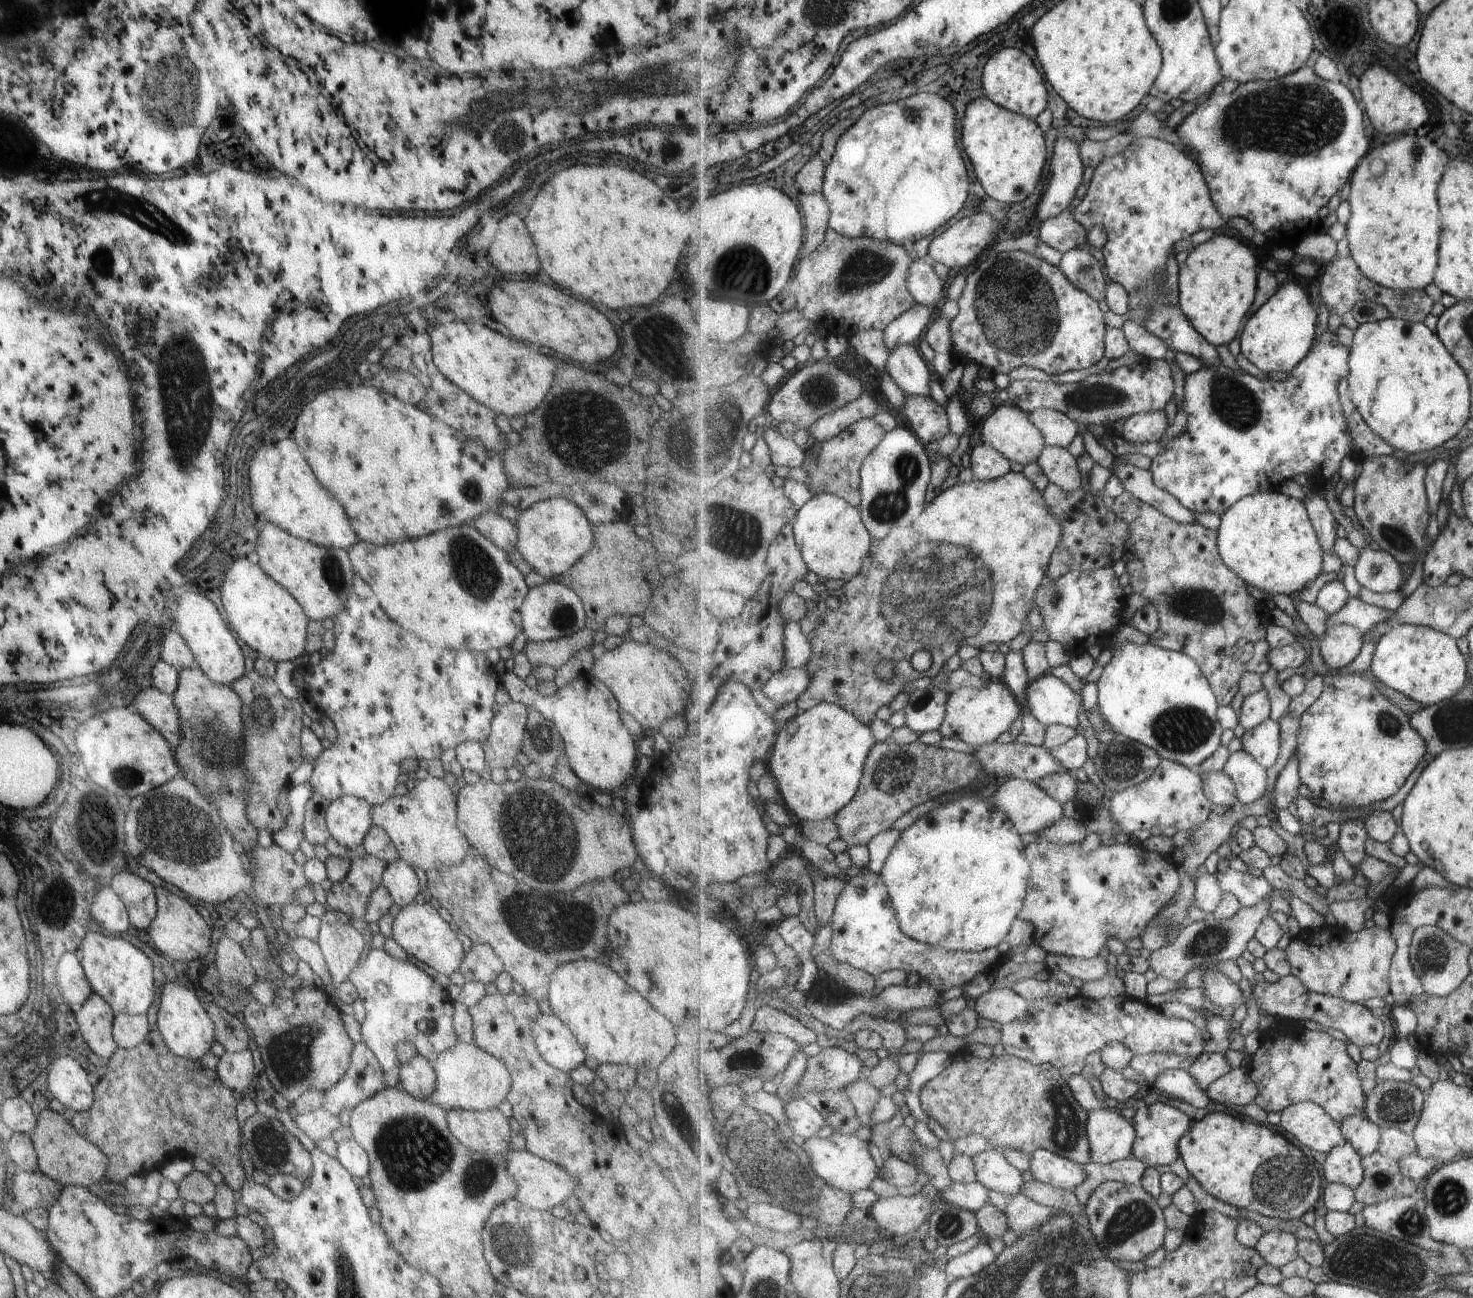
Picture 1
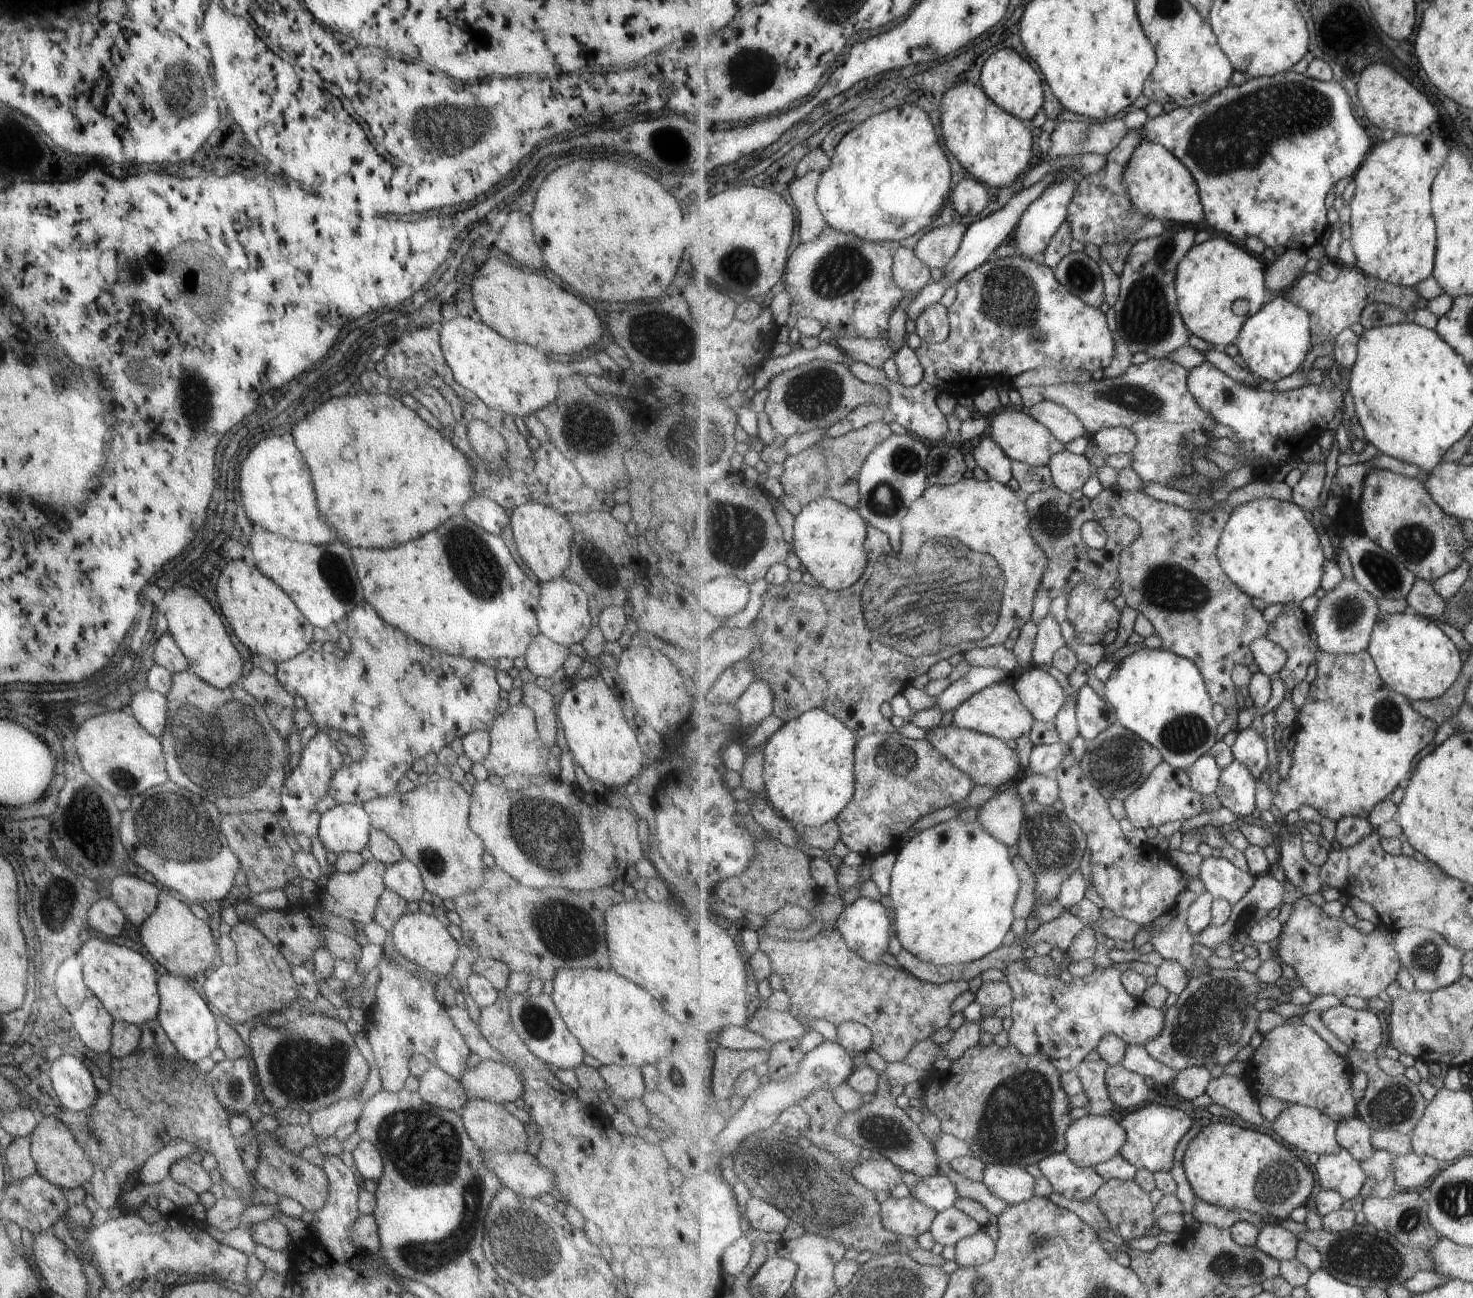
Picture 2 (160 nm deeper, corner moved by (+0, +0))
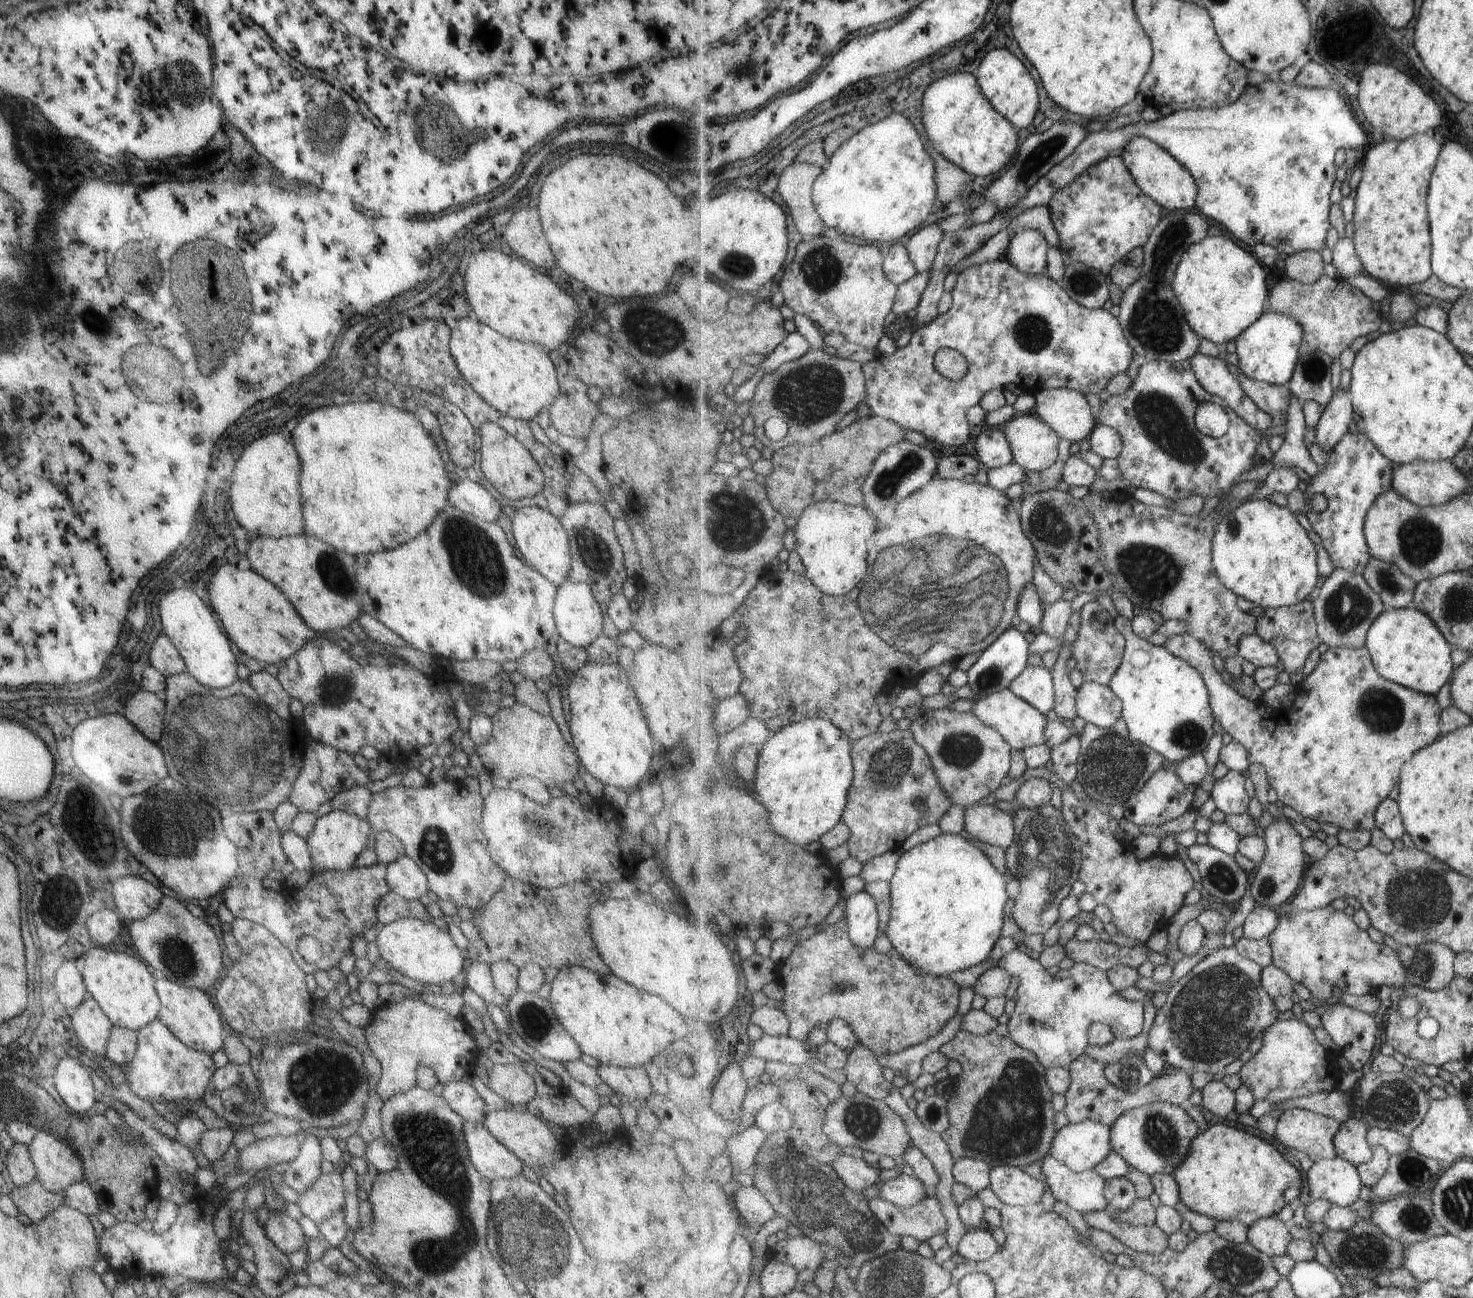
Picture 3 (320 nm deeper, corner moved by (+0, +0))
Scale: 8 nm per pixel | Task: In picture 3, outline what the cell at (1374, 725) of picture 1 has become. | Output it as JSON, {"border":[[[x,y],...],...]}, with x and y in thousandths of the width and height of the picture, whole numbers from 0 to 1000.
{"border":[[[809,488],[792,491],[790,498],[800,507],[804,508],[817,520],[821,533],[823,548],[826,555],[828,556],[830,564],[835,565],[837,572],[844,574],[847,578],[847,581],[849,582],[849,587],[857,589],[859,592],[861,602],[866,609],[867,616],[872,621],[881,625],[885,629],[890,630],[896,636],[906,635],[909,639],[931,640],[935,636],[934,625],[936,624],[936,621],[944,612],[944,609],[950,604],[954,589],[960,583],[960,581],[962,580],[963,578],[972,574],[976,570],[976,569],[980,565],[980,556],[978,556],[979,546],[977,545],[977,541],[976,541],[974,535],[958,532],[955,529],[951,529],[938,521],[928,498],[924,498],[923,500],[919,498],[902,499],[897,505],[895,512],[892,515],[892,517],[889,518],[881,528],[881,535],[878,542],[874,546],[871,547],[862,545],[860,542],[856,541],[855,538],[849,539],[842,536],[837,528],[834,528],[830,524],[829,518],[825,516],[825,508],[823,508],[823,502],[817,497],[817,494],[815,494]]]}

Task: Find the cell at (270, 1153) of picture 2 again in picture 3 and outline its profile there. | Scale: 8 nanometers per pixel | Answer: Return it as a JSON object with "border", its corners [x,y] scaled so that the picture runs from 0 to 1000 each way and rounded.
{"border":[[[228,901],[223,904],[218,904],[207,918],[202,920],[200,928],[205,937],[215,944],[223,938],[223,935],[229,935],[236,929],[234,923],[232,908]]]}

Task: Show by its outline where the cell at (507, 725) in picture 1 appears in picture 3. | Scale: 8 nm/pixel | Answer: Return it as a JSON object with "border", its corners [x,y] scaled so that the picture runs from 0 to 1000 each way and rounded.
{"border":[[[348,542],[344,545],[337,546],[333,554],[333,568],[322,575],[322,579],[332,599],[337,598],[347,602],[350,599],[358,598],[371,607],[377,606],[380,608],[383,602],[393,599],[392,584],[389,576],[385,575],[373,550],[369,551]]]}

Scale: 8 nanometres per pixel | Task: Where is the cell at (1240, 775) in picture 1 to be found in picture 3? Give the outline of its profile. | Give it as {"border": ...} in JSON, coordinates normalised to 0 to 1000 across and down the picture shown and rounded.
{"border":[[[836,593],[832,599],[825,601],[822,614],[826,622],[832,628],[844,627],[848,622],[850,614],[847,610],[846,602],[846,596]]]}

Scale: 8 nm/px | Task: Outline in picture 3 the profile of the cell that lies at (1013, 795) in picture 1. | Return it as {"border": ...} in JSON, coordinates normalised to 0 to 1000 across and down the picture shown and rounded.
{"border":[[[669,619],[656,624],[654,639],[665,649],[678,652],[682,656],[690,643],[688,629],[675,620]]]}

